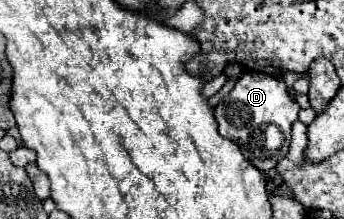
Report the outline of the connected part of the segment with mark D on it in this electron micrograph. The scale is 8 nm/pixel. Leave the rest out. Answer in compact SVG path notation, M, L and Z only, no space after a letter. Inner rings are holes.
M246 73L238 79L238 83L230 91L230 95L216 105L214 115L216 115L218 127L220 127L220 135L236 141L242 147L244 157L256 169L260 169L262 173L268 173L270 169L276 167L276 163L286 155L286 151L290 147L290 127L298 119L298 111L300 111L300 107L290 99L290 95L286 91L286 83L282 79L264 75L264 73ZM268 125L276 125L284 133L284 143L278 151L268 151L268 147L266 147L264 129Z

